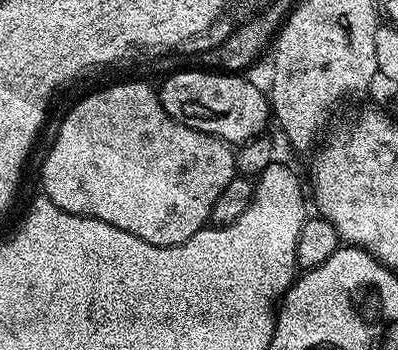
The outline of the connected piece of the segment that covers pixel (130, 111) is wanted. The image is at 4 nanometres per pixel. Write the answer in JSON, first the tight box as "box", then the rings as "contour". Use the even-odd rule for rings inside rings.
{"box":[40,80,237,248],"contour":[[[132,80],[129,84],[112,84],[109,88],[104,88],[101,92],[92,92],[85,100],[78,101],[69,112],[63,113],[61,129],[58,130],[57,138],[52,141],[48,150],[48,157],[45,158],[44,165],[40,168],[40,180],[44,183],[43,195],[48,196],[50,202],[54,202],[54,206],[70,214],[110,222],[110,226],[118,226],[118,230],[126,230],[126,234],[134,234],[134,238],[142,238],[142,242],[150,242],[154,246],[166,246],[167,248],[186,242],[186,238],[198,234],[198,230],[211,221],[212,207],[214,201],[218,199],[218,194],[222,194],[222,186],[226,186],[226,182],[230,182],[230,178],[237,175],[236,158],[229,145],[216,136],[194,130],[178,122],[170,114],[166,114],[157,89],[143,84],[140,80]]]}

